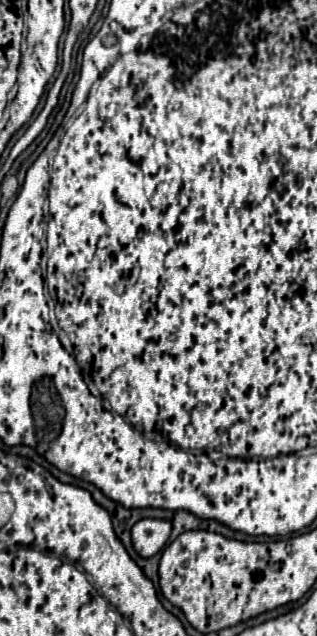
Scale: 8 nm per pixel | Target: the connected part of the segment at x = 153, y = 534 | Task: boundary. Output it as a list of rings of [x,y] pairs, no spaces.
[[[140,519],[132,527],[134,549],[142,557],[156,555],[170,537],[170,521],[166,519]]]

